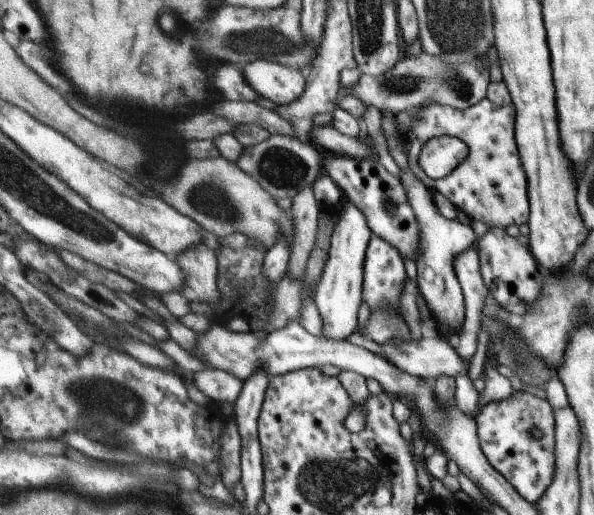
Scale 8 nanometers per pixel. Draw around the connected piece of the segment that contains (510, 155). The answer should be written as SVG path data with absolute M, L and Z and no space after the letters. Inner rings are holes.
M485 98L465 110L435 103L420 113L421 122L414 125L406 138L411 170L432 192L445 195L458 211L465 212L471 222L479 221L493 229L509 230L511 225L527 224L530 215L528 180L521 164L519 142L516 140L515 106L504 107ZM435 136L456 136L469 147L467 158L447 177L433 179L421 168L421 152Z

